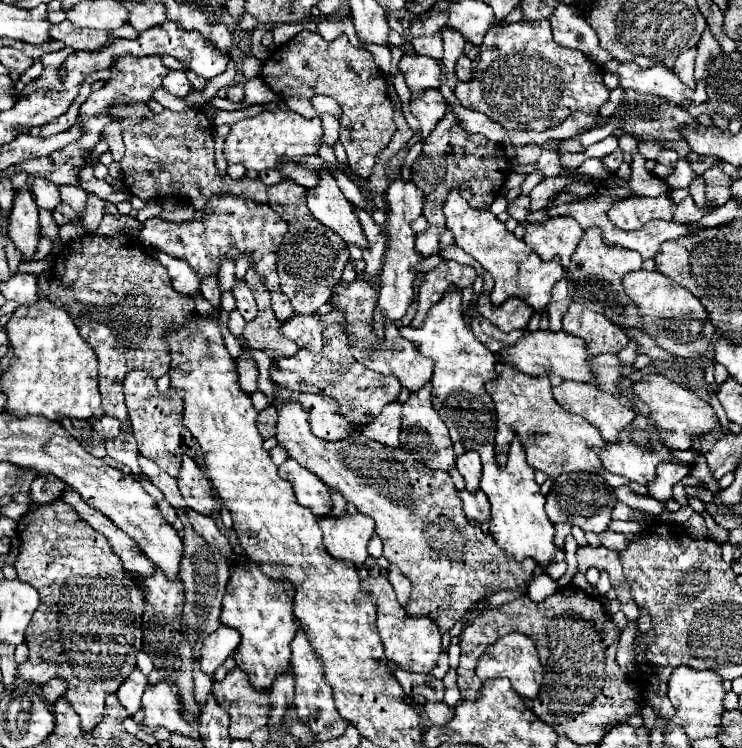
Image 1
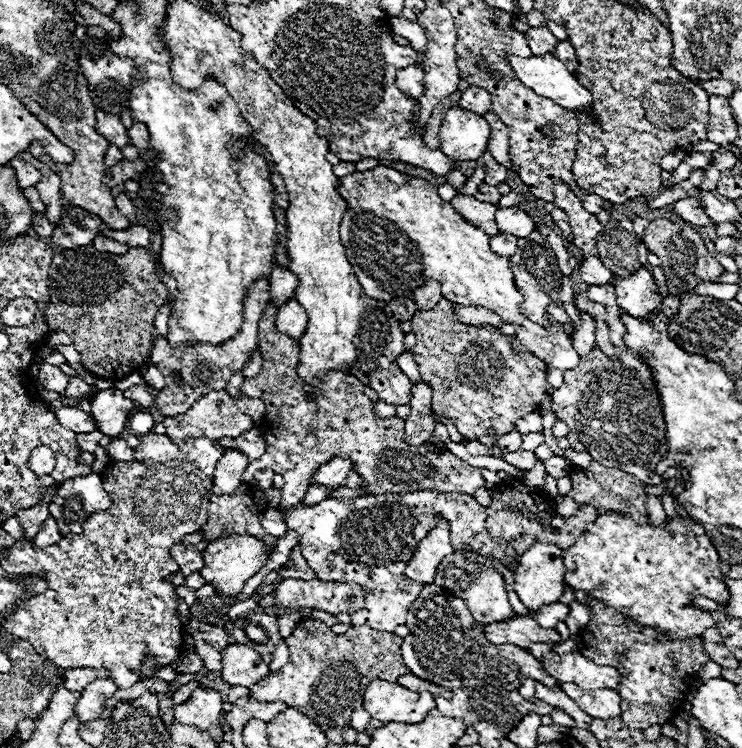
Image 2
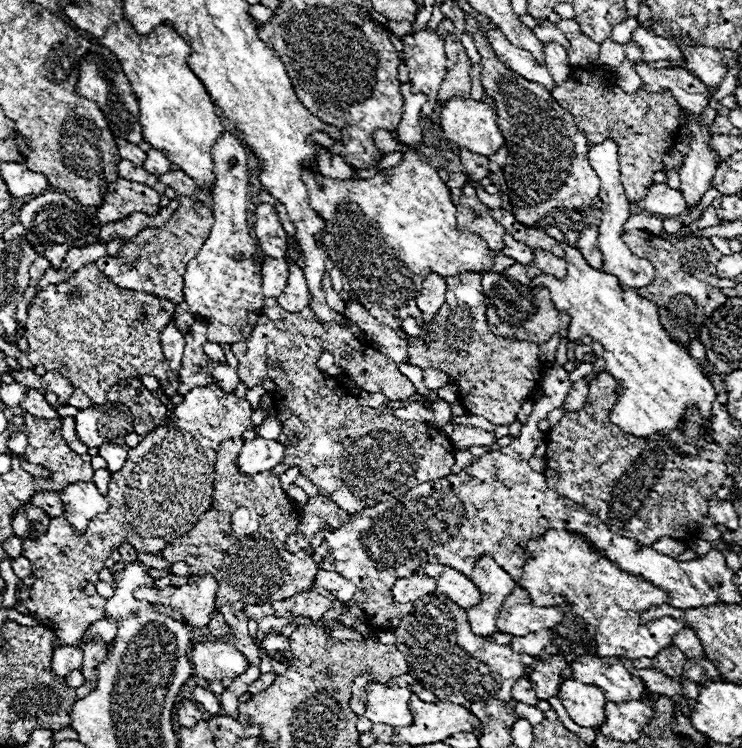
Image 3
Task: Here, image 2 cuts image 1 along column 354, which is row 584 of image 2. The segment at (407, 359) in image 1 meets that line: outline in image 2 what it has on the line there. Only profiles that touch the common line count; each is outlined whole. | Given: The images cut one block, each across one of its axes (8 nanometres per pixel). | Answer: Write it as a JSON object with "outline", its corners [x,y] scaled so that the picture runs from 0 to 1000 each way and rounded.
{"outline":[[[380,775],[372,786],[375,810],[388,816],[423,813],[445,821],[474,821],[491,813],[491,789],[480,778]]]}

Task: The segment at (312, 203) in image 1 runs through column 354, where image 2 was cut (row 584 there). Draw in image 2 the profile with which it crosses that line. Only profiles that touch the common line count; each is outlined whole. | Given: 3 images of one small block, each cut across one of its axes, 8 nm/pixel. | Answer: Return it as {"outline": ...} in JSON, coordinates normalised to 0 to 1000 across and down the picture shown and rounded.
{"outline":[[[305,717],[291,725],[286,725],[275,738],[275,759],[270,762],[272,773],[280,781],[288,781],[294,789],[294,797],[318,797],[326,791],[334,773],[340,773],[367,743],[369,735],[364,735],[356,725],[345,722],[345,717]]]}

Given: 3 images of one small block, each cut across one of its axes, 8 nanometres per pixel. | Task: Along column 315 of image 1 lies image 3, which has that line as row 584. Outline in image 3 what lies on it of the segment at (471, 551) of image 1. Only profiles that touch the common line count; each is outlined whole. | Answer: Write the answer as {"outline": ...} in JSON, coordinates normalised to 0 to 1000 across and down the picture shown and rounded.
{"outline":[[[569,754],[558,767],[571,767],[588,775],[585,794],[598,794],[609,805],[615,805],[623,813],[642,810],[647,805],[647,791],[636,781],[633,773],[628,773],[623,765],[598,757],[598,754]]]}

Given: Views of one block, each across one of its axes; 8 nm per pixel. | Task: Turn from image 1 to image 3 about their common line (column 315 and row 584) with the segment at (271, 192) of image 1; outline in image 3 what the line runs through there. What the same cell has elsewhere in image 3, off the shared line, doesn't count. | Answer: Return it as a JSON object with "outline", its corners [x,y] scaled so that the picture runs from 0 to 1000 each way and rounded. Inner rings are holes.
{"outline":[[[313,586],[313,588],[302,588],[294,599],[294,615],[291,615],[291,644],[288,644],[288,679],[280,682],[280,687],[275,687],[275,693],[270,693],[270,698],[245,719],[237,719],[232,722],[221,735],[218,735],[218,743],[235,754],[235,751],[251,751],[256,757],[256,770],[261,767],[286,767],[288,775],[294,778],[294,789],[291,789],[291,816],[305,826],[307,837],[313,840],[313,850],[315,850],[315,864],[329,872],[329,877],[334,880],[334,896],[318,906],[313,912],[313,917],[305,920],[305,925],[296,930],[296,941],[299,941],[299,952],[302,957],[313,957],[313,960],[321,960],[321,933],[334,925],[334,917],[348,909],[350,904],[350,874],[348,874],[348,864],[345,858],[337,853],[337,845],[334,845],[334,832],[329,826],[329,813],[337,810],[337,807],[353,807],[353,805],[372,805],[372,802],[383,802],[383,799],[394,799],[396,794],[402,794],[404,789],[415,789],[420,781],[423,781],[423,770],[429,765],[429,757],[423,751],[420,743],[410,743],[410,735],[399,738],[399,741],[391,741],[383,727],[385,727],[385,719],[399,709],[402,703],[402,684],[399,679],[391,674],[385,658],[380,655],[377,650],[377,636],[375,634],[367,634],[367,631],[358,631],[358,647],[356,647],[356,636],[332,636],[332,634],[323,634],[323,626],[318,620],[318,612],[323,607],[323,599],[329,594],[329,586]],[[321,679],[342,679],[345,687],[350,687],[353,693],[348,693],[350,698],[350,706],[337,714],[337,717],[321,717],[315,714],[315,709],[310,706],[310,690],[315,682]]]}

